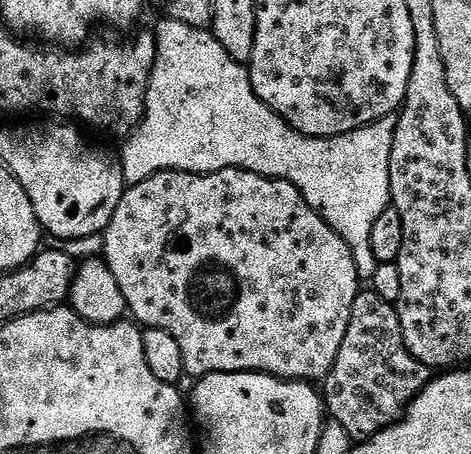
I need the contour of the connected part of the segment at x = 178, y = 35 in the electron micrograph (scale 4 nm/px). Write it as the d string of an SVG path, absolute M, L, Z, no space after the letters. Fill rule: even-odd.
M163 19L159 23L158 29L156 28L156 40L158 46L156 47L156 59L154 60L154 66L150 72L150 86L146 92L146 110L142 116L142 124L129 134L125 138L126 146L122 149L122 158L120 157L120 164L122 166L122 174L126 180L127 186L139 185L144 183L144 179L154 177L158 173L169 173L171 171L175 173L215 173L216 171L224 171L225 169L247 169L253 173L259 173L265 177L271 177L277 181L287 181L287 179L296 179L296 173L294 169L290 171L288 165L292 165L296 161L298 167L302 165L310 165L310 171L314 173L308 183L308 187L304 189L304 199L308 203L308 207L312 207L312 211L316 211L324 219L324 223L328 223L328 227L332 227L332 231L336 231L336 235L340 235L340 239L344 239L344 243L348 243L351 247L369 246L372 239L372 223L376 223L376 219L380 219L380 215L384 215L384 211L391 208L392 202L390 200L390 160L392 159L392 139L394 138L395 122L387 119L385 121L374 121L370 125L360 127L356 131L351 133L345 133L339 137L305 137L303 133L297 133L288 122L276 115L276 111L272 111L263 103L262 100L256 95L256 91L252 87L250 82L250 75L247 66L243 62L232 59L232 55L228 55L228 51L224 51L224 47L220 47L220 43L215 39L213 32L210 29L197 29L196 27L188 27L188 23L180 23L179 21L171 21L169 19ZM324 151L332 151L332 159L338 155L338 159L342 157L342 161L332 161L332 163L340 163L342 171L340 175L336 177L334 175L334 169L332 173L326 171L326 165L316 165L314 163L314 157L318 159L326 159ZM348 157L354 159L354 179L348 179Z

